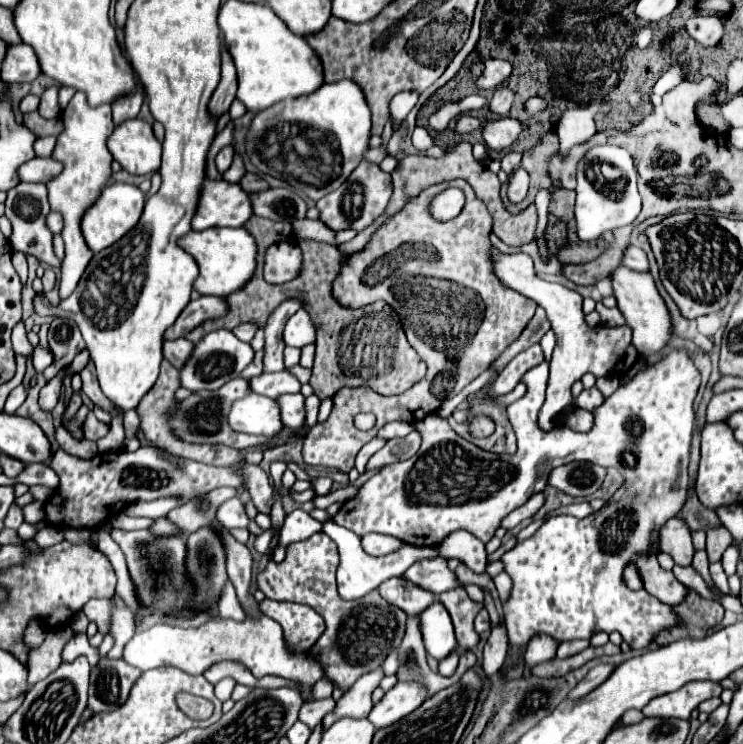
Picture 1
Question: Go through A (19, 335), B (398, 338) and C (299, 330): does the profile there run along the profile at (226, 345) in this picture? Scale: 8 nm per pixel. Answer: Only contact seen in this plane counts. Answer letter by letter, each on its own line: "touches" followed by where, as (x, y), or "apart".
A: apart
B: touches (213, 330)
C: apart

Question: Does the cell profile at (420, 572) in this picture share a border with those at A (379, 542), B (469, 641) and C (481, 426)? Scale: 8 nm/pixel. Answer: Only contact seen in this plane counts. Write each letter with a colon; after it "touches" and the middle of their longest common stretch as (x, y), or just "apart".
A: apart
B: touches (450, 589)
C: apart

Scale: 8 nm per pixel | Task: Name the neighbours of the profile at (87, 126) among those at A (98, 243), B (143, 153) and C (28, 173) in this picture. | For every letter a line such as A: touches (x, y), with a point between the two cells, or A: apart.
A: touches (83, 217)
B: touches (107, 143)
C: touches (61, 169)

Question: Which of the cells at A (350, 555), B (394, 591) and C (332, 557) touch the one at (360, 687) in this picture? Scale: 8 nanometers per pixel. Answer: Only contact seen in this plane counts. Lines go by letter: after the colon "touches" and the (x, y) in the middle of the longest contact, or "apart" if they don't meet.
A: apart
B: apart
C: touches (361, 676)

